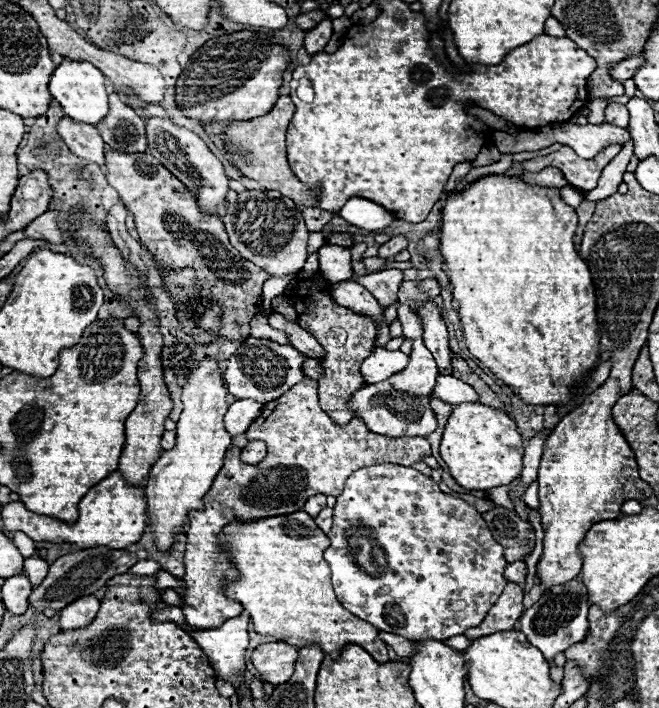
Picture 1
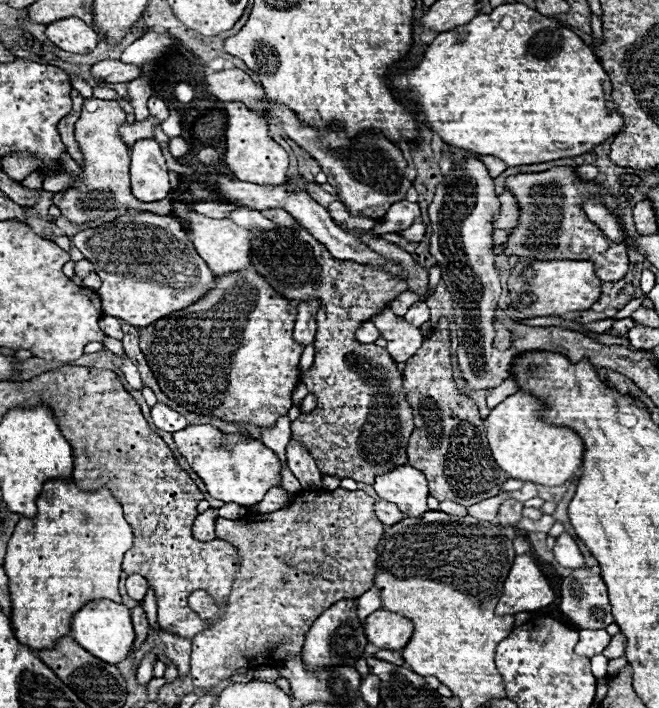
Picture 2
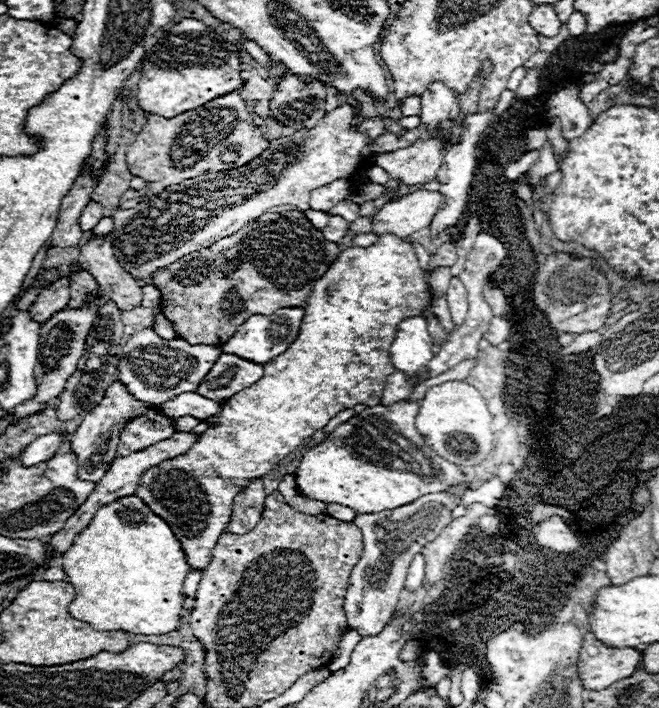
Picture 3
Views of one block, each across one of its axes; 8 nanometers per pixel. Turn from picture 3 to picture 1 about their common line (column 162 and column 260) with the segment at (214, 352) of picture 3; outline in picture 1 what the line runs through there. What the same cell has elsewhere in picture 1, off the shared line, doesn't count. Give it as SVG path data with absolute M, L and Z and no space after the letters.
M246 338L242 346L226 362L226 368L224 368L226 386L236 400L252 398L260 404L268 404L280 398L284 392L288 392L288 388L292 388L306 376L302 372L302 362L304 362L304 356L292 346L274 344L272 340Z

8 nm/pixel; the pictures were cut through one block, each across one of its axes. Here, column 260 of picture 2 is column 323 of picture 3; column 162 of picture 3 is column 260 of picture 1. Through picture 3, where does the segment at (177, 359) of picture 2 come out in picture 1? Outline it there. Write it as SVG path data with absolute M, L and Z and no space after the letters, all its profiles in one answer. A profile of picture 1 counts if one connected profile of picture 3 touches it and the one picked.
M304 378L284 396L268 404L264 414L258 416L246 432L248 440L254 438L268 444L266 458L260 464L248 466L240 462L240 448L230 446L224 466L216 474L216 482L212 482L212 488L204 494L204 510L188 512L188 542L184 556L184 582L188 590L184 596L186 606L182 610L192 628L210 630L242 612L242 604L238 600L228 600L222 590L224 582L234 582L240 576L218 544L218 534L232 520L250 522L300 512L308 496L316 496L316 492L340 496L344 480L356 472L356 468L368 464L412 466L414 462L420 462L422 456L430 454L426 438L390 438L372 434L364 422L356 418L344 428L336 426L320 408L316 386L316 380Z

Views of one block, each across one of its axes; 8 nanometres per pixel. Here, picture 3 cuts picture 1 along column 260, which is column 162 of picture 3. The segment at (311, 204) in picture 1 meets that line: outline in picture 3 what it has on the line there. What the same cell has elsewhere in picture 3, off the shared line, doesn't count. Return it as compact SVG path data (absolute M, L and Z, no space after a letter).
M230 92L228 96L220 96L220 100L212 100L212 104L204 104L204 108L196 108L174 118L148 114L148 122L130 144L126 158L132 176L140 176L144 182L174 186L204 172L240 168L258 158L266 148L268 140L262 130L254 126L246 102L238 92Z

